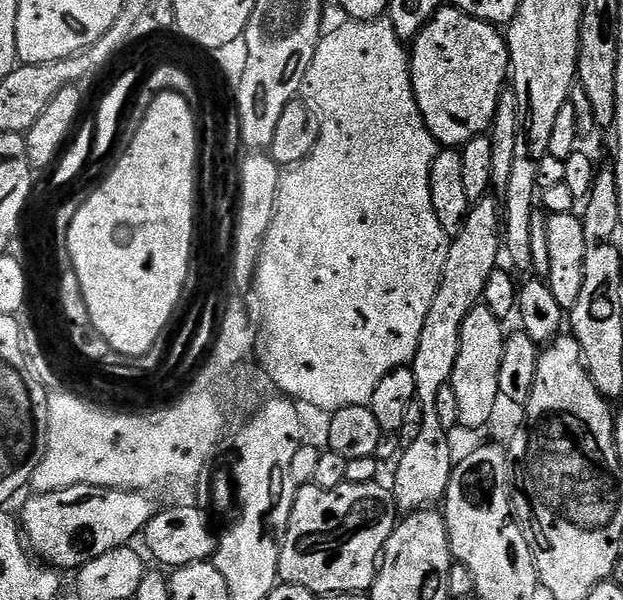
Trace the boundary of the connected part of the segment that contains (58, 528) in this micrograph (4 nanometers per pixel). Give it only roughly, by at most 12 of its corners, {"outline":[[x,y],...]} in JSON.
{"outline":[[74,485],[23,505],[30,552],[77,571],[130,546],[157,505]]}

